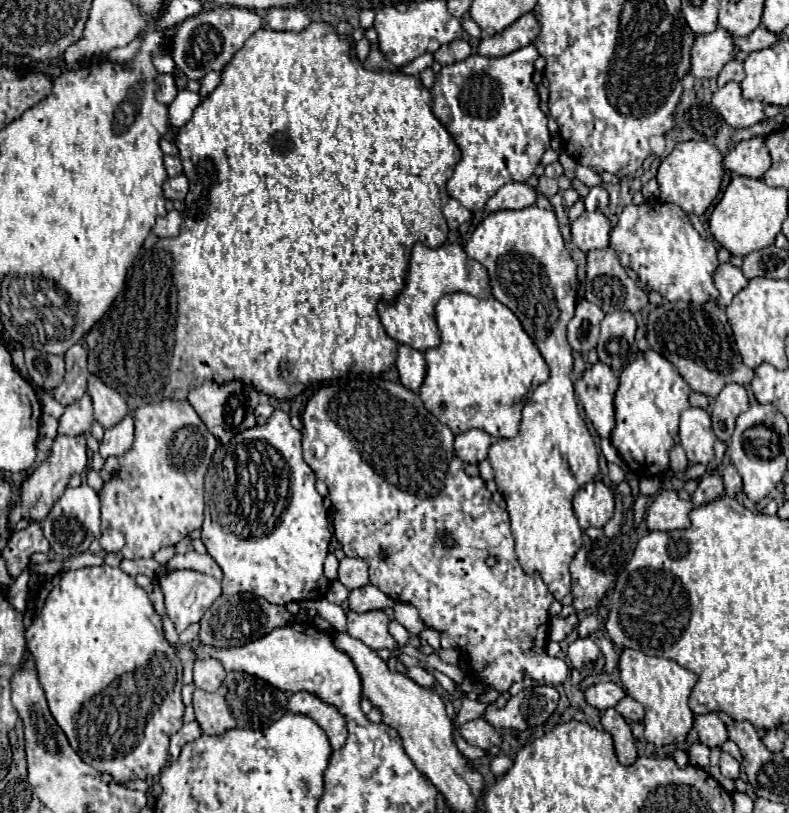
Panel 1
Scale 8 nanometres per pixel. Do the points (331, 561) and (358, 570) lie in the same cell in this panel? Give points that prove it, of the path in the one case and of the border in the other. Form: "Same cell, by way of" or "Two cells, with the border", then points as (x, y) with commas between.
Two cells, with the border (337, 580), (340, 561)

